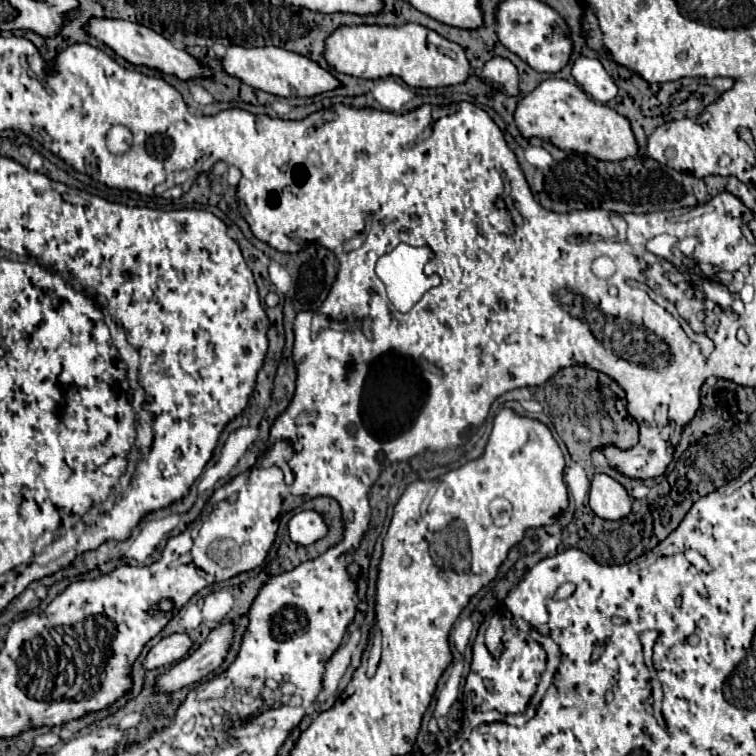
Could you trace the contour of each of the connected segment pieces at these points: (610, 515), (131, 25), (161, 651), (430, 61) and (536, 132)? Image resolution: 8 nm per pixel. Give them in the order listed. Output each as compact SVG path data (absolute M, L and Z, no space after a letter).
M595 474L589 490L591 510L605 520L619 520L631 512L625 488L607 474Z
M91 18L83 26L83 30L85 30L85 34L97 38L99 42L109 46L115 54L119 54L121 58L125 58L131 64L157 68L157 70L161 70L165 74L173 74L181 80L189 80L189 78L195 78L195 76L211 76L209 68L201 66L185 50L175 48L167 38L163 38L161 34L153 32L151 28L147 28L143 24L135 24L135 22L129 22L129 20L117 20L117 18Z
M171 634L167 638L161 638L161 642L155 644L143 658L143 666L147 670L169 666L181 660L191 646L193 646L193 640L187 634Z
M375 24L339 26L327 36L323 56L337 72L369 80L399 76L411 88L453 86L465 82L471 74L465 50L421 24L403 24L395 28Z
M543 80L533 92L523 96L515 110L515 122L525 138L545 138L563 150L589 154L601 160L625 160L637 152L629 120L609 106L595 102L577 84L567 80Z

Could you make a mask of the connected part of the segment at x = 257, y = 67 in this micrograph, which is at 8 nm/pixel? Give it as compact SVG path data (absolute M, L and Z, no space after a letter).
M231 46L227 48L225 56L221 58L221 66L223 70L233 76L239 78L243 84L271 92L275 96L315 96L327 90L333 90L339 86L339 80L329 74L327 70L323 70L319 64L311 62L305 56L299 56L295 52L277 48L277 46L263 46L263 48L243 48L243 46Z

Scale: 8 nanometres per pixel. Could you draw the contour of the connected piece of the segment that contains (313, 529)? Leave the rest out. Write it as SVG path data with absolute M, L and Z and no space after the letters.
M305 510L305 512L295 514L289 520L287 530L289 530L289 538L301 546L313 544L315 540L319 540L327 534L327 526L325 526L321 514L313 512L313 510Z

